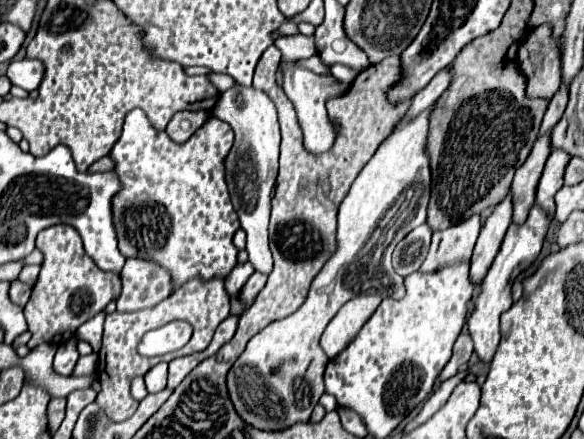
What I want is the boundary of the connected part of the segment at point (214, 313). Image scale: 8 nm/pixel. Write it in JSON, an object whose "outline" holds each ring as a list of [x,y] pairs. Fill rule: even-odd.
{"outline":[[[192,281],[190,285],[182,285],[182,289],[178,293],[172,293],[170,297],[166,297],[164,301],[160,301],[152,309],[142,309],[142,311],[134,311],[134,313],[118,313],[118,311],[110,313],[106,317],[106,323],[104,323],[104,339],[102,339],[100,361],[98,361],[98,379],[100,379],[100,387],[102,387],[98,397],[96,397],[98,407],[112,421],[122,422],[124,419],[132,417],[134,411],[138,409],[140,401],[136,401],[130,395],[130,381],[136,375],[146,375],[146,371],[160,361],[170,361],[172,357],[204,351],[210,345],[216,327],[228,315],[230,315],[230,299],[224,291],[224,281],[208,281],[208,283]],[[173,320],[184,320],[188,321],[190,325],[194,325],[194,333],[192,333],[190,343],[174,353],[166,353],[160,357],[142,357],[138,353],[138,343],[140,343],[142,335]]]}

